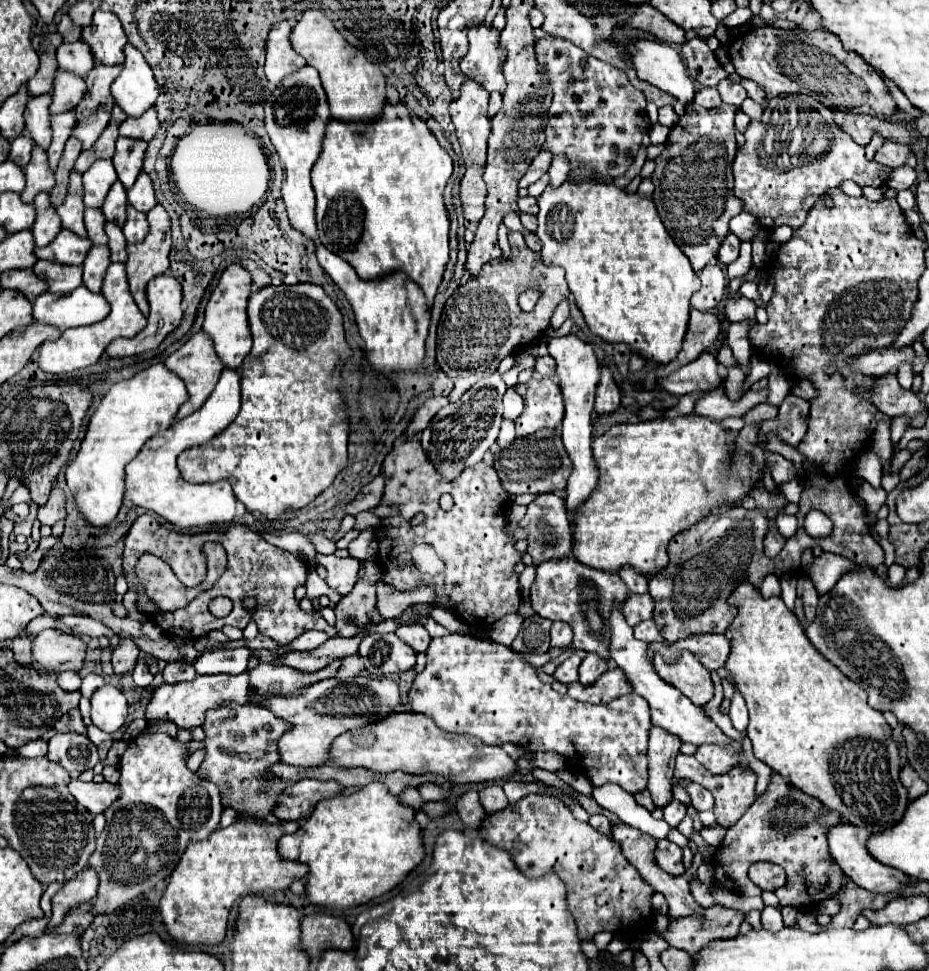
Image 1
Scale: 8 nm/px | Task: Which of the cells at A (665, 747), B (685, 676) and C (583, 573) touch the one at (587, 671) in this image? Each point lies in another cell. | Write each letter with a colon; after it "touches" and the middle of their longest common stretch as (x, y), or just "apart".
A: apart
B: apart
C: touches (597, 654)

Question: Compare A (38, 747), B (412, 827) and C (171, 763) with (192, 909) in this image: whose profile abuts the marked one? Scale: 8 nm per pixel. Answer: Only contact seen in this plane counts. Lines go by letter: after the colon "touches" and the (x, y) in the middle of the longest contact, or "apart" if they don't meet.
A: apart
B: touches (290, 859)
C: touches (186, 848)

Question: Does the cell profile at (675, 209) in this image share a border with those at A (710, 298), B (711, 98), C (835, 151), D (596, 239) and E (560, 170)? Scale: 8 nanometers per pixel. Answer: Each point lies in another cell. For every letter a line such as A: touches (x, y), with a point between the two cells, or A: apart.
A: touches (705, 265)
B: touches (705, 107)
C: touches (734, 181)
D: touches (671, 236)
E: apart

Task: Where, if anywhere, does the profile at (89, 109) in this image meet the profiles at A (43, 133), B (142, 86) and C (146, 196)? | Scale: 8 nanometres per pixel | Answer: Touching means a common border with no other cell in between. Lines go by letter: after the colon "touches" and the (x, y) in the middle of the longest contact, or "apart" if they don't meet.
A: apart
B: touches (111, 85)
C: apart

